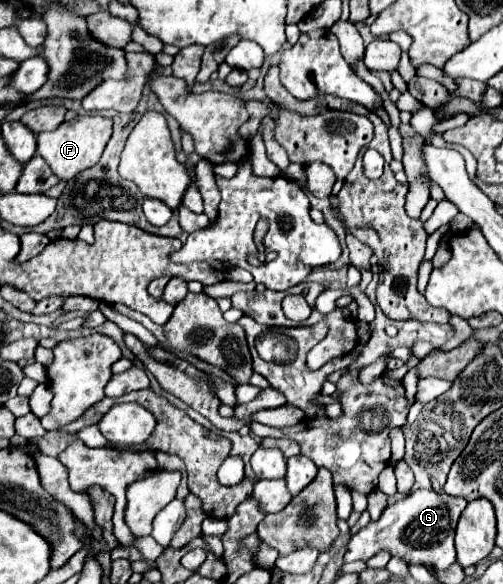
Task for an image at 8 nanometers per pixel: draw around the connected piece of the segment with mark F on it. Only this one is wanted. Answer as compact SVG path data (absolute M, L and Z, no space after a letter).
M77 116L73 120L63 122L59 128L51 132L37 134L37 154L51 166L51 170L61 180L71 180L79 172L95 166L105 150L105 144L109 142L113 132L113 120L103 116Z

